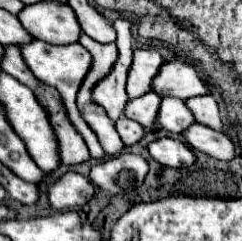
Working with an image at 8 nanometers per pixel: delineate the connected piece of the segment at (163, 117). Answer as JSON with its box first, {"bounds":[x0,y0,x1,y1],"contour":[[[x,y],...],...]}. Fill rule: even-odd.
{"bounds":[158,97,196,133],"contour":[[[164,97],[162,99],[158,127],[164,127],[170,133],[182,133],[194,121],[196,121],[194,113],[188,109],[184,99],[176,99],[176,97]]]}

